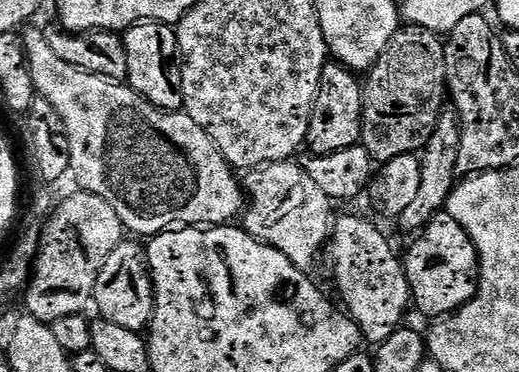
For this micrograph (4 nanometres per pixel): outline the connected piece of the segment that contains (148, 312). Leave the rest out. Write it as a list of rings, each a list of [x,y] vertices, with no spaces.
[[[124,243],[116,247],[97,279],[94,304],[99,304],[106,324],[129,327],[129,331],[142,334],[155,315],[155,283],[151,277],[150,263],[142,244]]]

